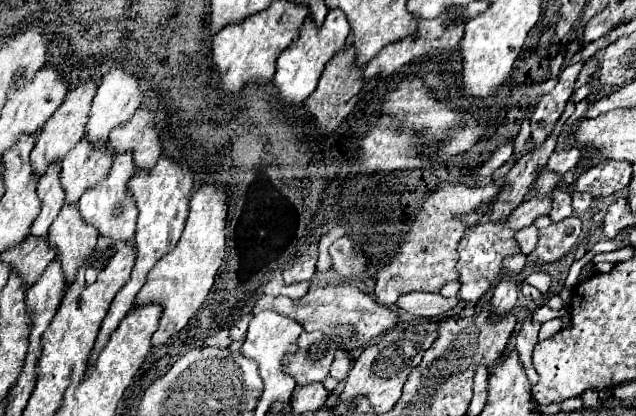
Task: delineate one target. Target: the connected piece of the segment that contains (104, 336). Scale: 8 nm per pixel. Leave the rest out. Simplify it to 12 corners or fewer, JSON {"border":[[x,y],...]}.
{"border":[[160,156],[128,192],[138,208],[132,280],[102,320],[88,364],[134,306],[148,272],[178,244],[190,170]]}

